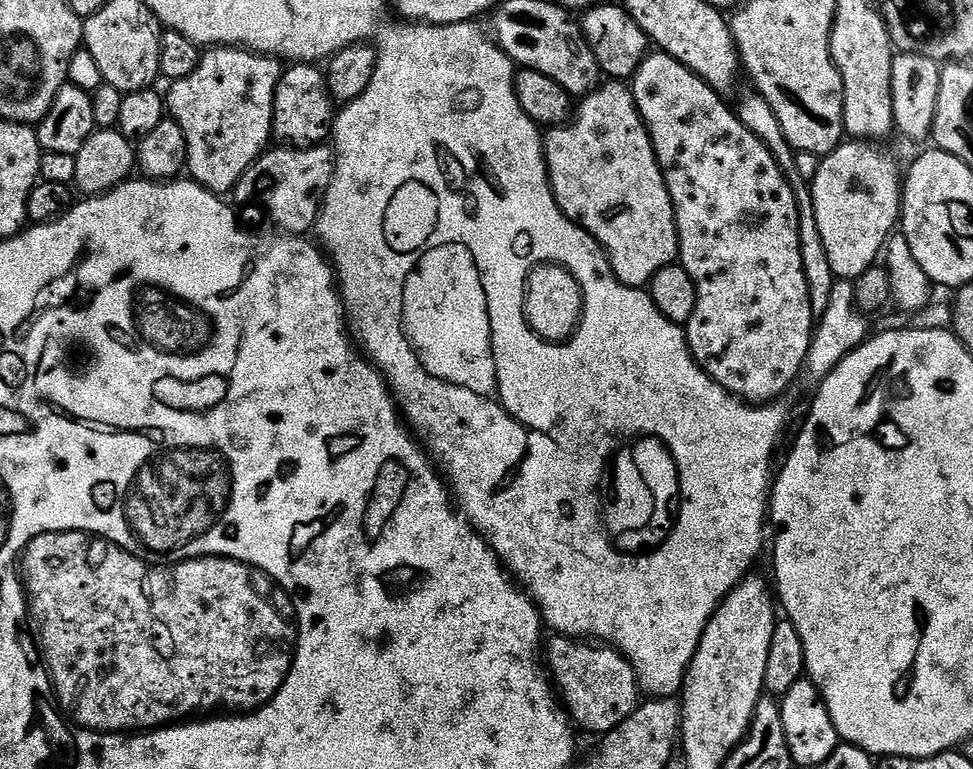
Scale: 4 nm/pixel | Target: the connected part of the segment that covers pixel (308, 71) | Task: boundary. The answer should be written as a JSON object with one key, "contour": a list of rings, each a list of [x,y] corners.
{"contour":[[[296,62],[280,73],[272,107],[272,131],[292,146],[316,146],[329,139],[334,124],[334,101],[328,90],[325,73],[315,63]]]}

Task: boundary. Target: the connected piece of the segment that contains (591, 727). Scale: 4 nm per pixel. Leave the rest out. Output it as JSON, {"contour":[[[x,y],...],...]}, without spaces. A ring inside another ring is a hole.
{"contour":[[[559,634],[551,638],[553,640],[546,644],[546,664],[552,667],[551,679],[577,725],[580,723],[588,732],[607,734],[636,712],[642,700],[642,689],[632,663],[621,652],[580,638]]]}

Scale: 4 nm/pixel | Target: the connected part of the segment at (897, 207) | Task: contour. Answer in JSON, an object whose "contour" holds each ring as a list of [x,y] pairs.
{"contour":[[[841,143],[840,147],[819,161],[816,176],[810,181],[822,244],[829,255],[834,276],[842,280],[855,281],[857,276],[877,263],[876,255],[879,257],[885,251],[888,237],[902,216],[902,168],[900,172],[899,166],[882,149],[872,144],[875,143]]]}

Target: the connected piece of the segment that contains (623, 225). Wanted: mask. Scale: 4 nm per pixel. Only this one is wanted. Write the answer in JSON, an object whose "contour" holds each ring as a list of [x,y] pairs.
{"contour":[[[604,82],[583,97],[570,122],[547,133],[544,158],[548,162],[548,178],[558,206],[569,218],[578,218],[579,223],[599,242],[612,265],[612,275],[620,283],[631,288],[651,285],[654,274],[679,257],[680,239],[676,233],[672,199],[654,154],[648,128],[627,83]]]}

